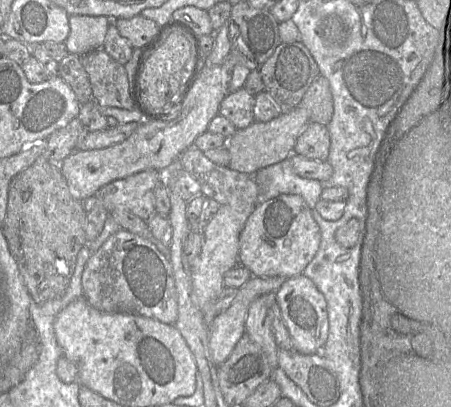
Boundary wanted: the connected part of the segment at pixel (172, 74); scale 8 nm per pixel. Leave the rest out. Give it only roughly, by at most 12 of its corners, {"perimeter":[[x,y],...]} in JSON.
{"perimeter":[[171,27],[146,60],[137,93],[150,112],[178,100],[194,35]]}

